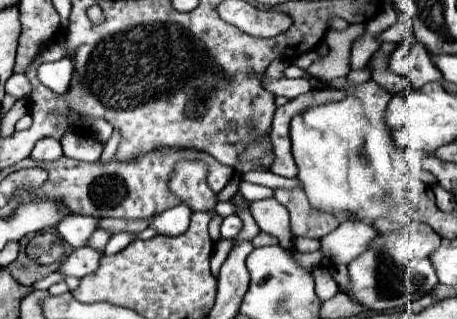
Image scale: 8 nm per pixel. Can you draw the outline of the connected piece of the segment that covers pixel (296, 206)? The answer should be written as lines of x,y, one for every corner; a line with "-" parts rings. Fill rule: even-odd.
276,188
274,190
274,198
284,204
290,212
290,232
294,236
306,236
306,238
324,238
326,234
330,234
332,230
338,228
340,220
336,216
324,214
314,210
308,204
308,198
304,194
304,190
300,188

